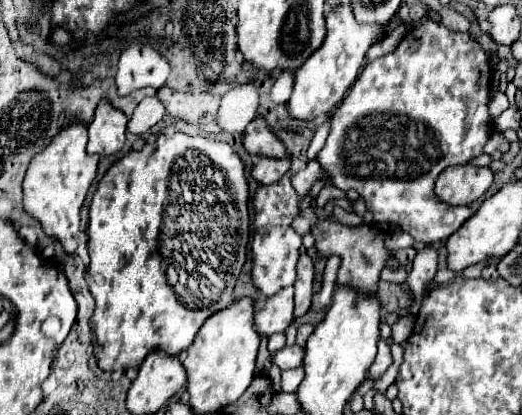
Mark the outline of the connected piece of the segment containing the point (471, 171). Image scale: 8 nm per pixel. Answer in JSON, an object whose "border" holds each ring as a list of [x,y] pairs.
{"border":[[[469,164],[447,168],[435,182],[435,196],[449,206],[467,206],[481,198],[493,184],[489,168],[475,168]]]}

